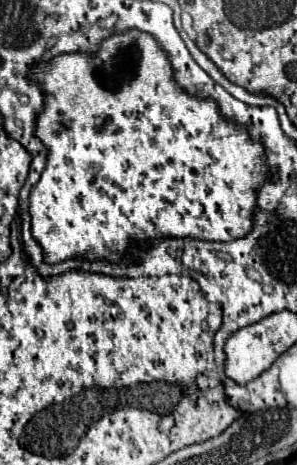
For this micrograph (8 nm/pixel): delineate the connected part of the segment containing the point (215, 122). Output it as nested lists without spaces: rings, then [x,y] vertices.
[[[128,29],[124,33],[114,33],[110,35],[108,39],[102,41],[102,45],[98,47],[96,53],[62,53],[62,55],[56,55],[52,57],[50,61],[36,61],[30,69],[30,81],[32,83],[38,83],[40,89],[42,89],[42,95],[44,95],[44,109],[36,115],[36,131],[34,135],[42,141],[42,145],[46,147],[46,167],[40,175],[40,181],[32,187],[30,191],[30,217],[32,217],[32,237],[36,239],[36,243],[42,247],[42,253],[44,253],[44,261],[54,265],[54,263],[60,263],[60,261],[66,261],[66,259],[88,259],[88,261],[110,261],[110,263],[118,263],[122,261],[128,253],[130,253],[130,247],[132,245],[140,245],[140,247],[146,247],[144,243],[152,241],[152,239],[172,239],[172,237],[192,237],[192,239],[204,239],[204,241],[234,241],[234,239],[242,239],[246,237],[252,227],[254,227],[254,213],[258,209],[258,189],[268,183],[268,181],[276,181],[276,175],[270,177],[270,165],[266,161],[266,151],[264,151],[264,145],[262,141],[254,141],[248,133],[248,129],[240,123],[234,123],[234,121],[228,121],[224,115],[220,115],[220,107],[218,103],[212,99],[212,97],[194,97],[190,93],[186,93],[174,79],[174,69],[170,65],[170,59],[168,59],[168,53],[160,47],[160,43],[154,39],[154,35],[150,33],[144,33],[144,31],[138,31],[138,29]]]

